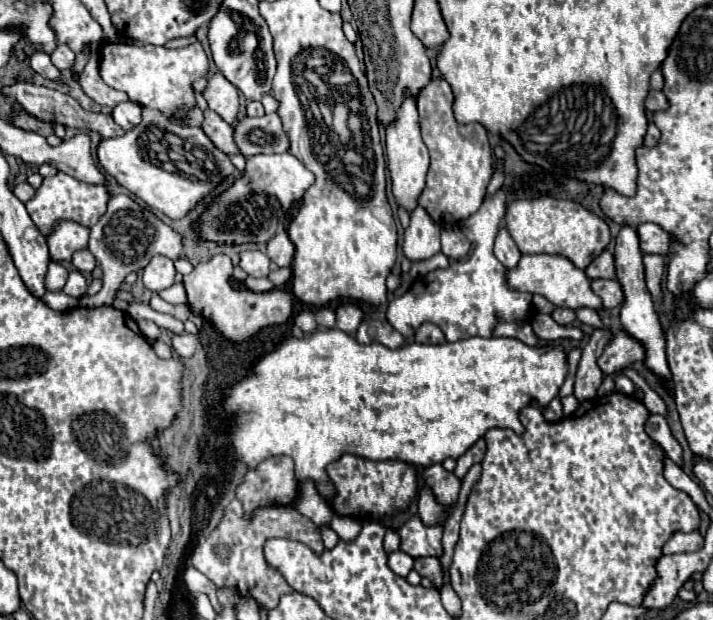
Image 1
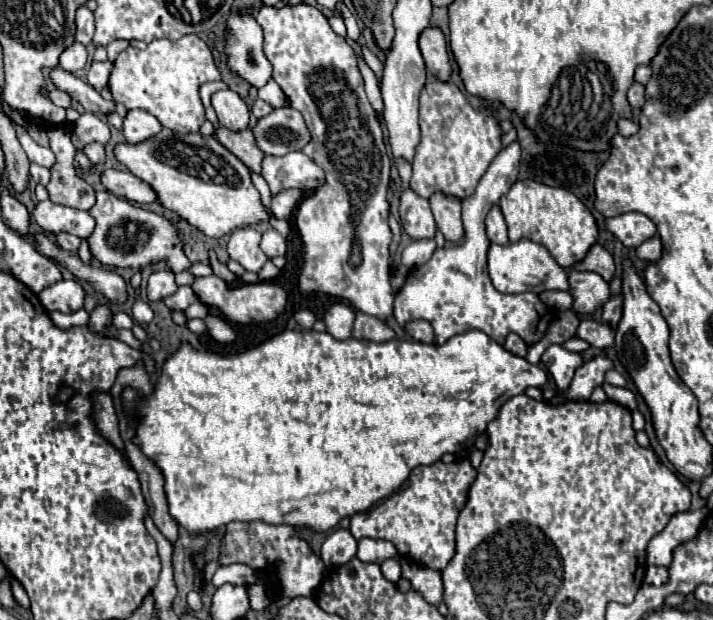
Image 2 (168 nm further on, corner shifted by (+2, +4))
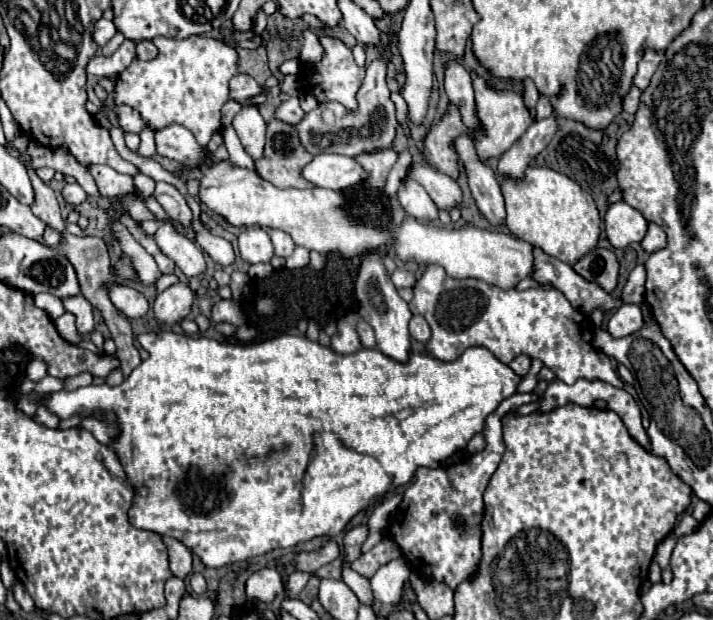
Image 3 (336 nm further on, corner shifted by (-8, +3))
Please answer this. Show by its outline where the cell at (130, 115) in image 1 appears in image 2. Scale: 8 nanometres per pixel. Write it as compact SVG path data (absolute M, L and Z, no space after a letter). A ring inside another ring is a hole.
M141 109L127 111L127 115L123 119L123 135L129 143L141 143L141 139L149 139L155 133L159 133L161 129L163 129L161 123L153 115L149 115Z

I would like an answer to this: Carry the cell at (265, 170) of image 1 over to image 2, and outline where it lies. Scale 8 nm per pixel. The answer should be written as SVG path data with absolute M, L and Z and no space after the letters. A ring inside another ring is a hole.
M293 151L283 157L265 155L261 163L261 175L271 187L273 195L277 195L283 189L313 191L325 179L321 167L315 165L301 151Z

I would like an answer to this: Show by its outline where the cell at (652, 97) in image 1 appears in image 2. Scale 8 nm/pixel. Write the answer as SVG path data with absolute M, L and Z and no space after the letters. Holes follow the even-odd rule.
M633 83L631 89L629 89L629 93L627 93L627 99L629 99L633 111L639 111L643 107L643 103L645 103L645 85Z

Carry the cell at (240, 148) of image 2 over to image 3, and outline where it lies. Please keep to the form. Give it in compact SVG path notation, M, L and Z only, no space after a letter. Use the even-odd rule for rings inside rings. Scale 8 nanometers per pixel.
M281 120L267 126L267 146L263 160L255 160L257 174L277 188L311 188L313 184L301 176L301 170L313 156L301 144L295 128Z

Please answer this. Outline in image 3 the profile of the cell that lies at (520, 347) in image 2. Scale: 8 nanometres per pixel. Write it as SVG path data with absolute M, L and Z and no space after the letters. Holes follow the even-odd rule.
M517 356L511 364L509 364L509 368L517 374L517 376L525 376L527 372L529 372L529 368L531 368L531 360L527 358L527 356Z

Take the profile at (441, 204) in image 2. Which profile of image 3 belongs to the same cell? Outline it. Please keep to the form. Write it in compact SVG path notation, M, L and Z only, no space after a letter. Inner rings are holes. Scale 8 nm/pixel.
M421 162L421 164L411 164L411 170L407 176L417 180L427 190L427 194L431 196L431 200L437 204L439 210L451 210L459 206L461 188L447 174Z

